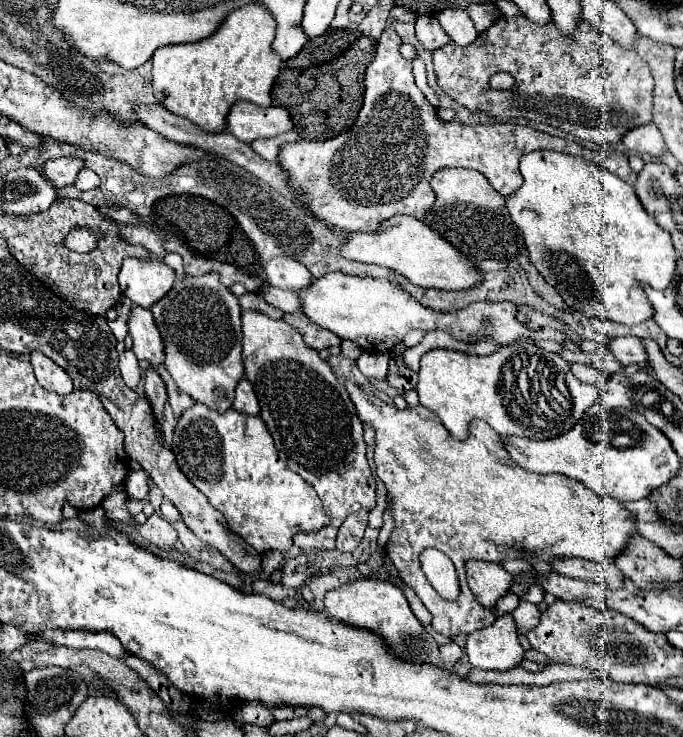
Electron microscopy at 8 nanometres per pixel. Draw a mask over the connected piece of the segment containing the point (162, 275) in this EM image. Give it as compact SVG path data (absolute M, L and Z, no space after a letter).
M127 258L119 272L119 284L123 296L141 308L151 308L163 298L175 282L175 270L163 260L137 260Z

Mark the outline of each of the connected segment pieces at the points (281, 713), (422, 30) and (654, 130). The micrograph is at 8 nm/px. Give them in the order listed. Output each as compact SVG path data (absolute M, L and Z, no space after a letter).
M280 706L272 709L276 721L291 720L307 716L308 709L305 707Z
M417 16L417 22L415 22L415 28L417 28L417 38L419 42L427 48L427 50L437 50L445 44L451 42L451 38L447 36L447 32L443 32L441 24L435 20L435 16Z
M645 124L645 126L639 126L631 132L627 132L621 140L621 144L627 148L627 150L637 150L637 152L645 152L653 158L659 158L667 152L667 146L663 142L663 136L659 132L659 128L655 124Z

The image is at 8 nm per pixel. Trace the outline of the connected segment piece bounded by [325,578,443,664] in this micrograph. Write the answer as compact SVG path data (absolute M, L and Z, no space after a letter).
M355 580L347 582L335 590L329 590L325 594L325 608L327 614L335 620L341 620L345 624L367 628L377 634L381 634L391 652L399 658L405 658L409 662L429 662L429 664L443 664L443 658L439 654L439 646L433 640L433 636L419 624L415 614L409 608L409 602L403 594L403 590L387 580Z

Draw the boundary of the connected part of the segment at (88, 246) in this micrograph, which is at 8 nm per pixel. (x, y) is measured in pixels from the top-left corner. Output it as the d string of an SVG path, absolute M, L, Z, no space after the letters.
M75 228L71 230L71 234L67 236L67 248L73 252L91 252L95 248L95 242L99 240L99 236L89 230L89 228Z

